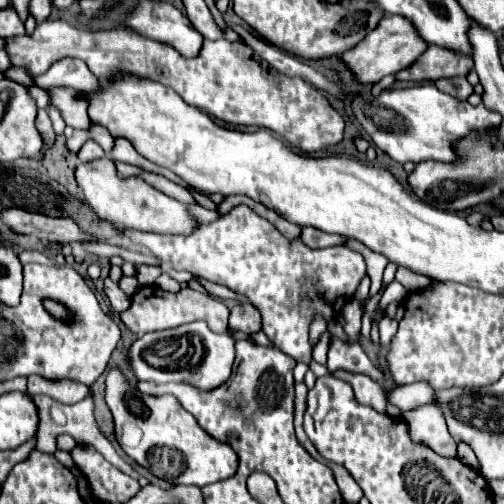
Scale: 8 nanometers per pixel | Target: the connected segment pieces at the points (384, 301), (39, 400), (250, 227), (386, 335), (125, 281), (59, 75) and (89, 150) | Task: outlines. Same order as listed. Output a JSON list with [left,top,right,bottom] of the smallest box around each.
[[379,280,407,309],[33,393,138,478],[118,206,366,364],[379,316,398,346],[118,275,140,297],[36,58,100,92],[78,142,106,162]]

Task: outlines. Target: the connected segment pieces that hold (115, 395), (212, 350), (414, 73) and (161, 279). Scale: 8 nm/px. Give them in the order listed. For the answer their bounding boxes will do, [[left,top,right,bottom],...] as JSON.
[[106,366,236,486],[130,322,234,390],[396,46,474,82],[155,273,181,293]]

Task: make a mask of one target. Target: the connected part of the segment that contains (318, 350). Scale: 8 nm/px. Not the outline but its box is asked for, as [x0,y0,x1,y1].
[312,340,328,364]

